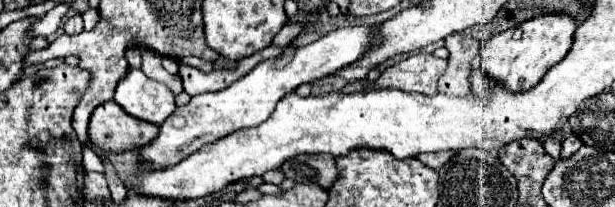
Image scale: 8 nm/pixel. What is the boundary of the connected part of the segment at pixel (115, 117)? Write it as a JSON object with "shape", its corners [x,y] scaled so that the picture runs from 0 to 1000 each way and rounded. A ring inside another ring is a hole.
{"shape":[[[190,493],[164,502],[145,580],[145,676],[167,734],[184,744],[242,696],[255,638],[259,609],[216,570]]]}

